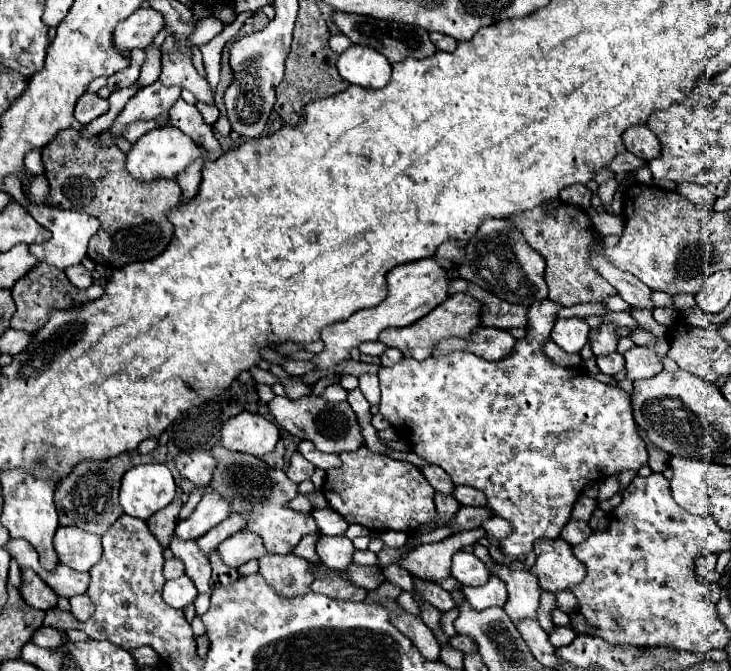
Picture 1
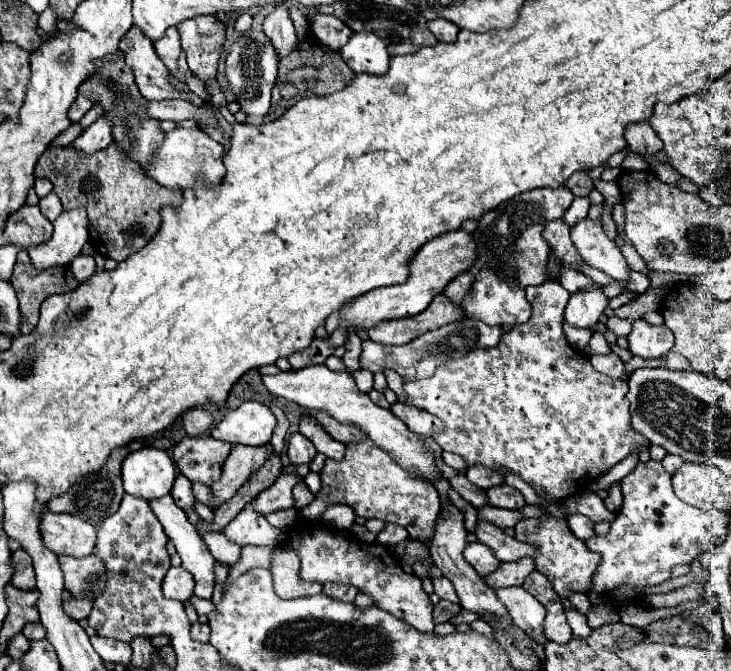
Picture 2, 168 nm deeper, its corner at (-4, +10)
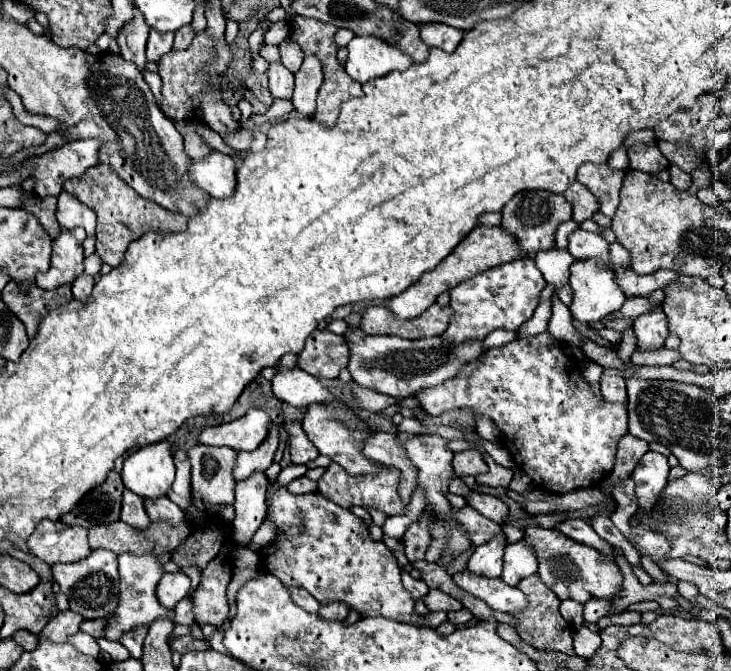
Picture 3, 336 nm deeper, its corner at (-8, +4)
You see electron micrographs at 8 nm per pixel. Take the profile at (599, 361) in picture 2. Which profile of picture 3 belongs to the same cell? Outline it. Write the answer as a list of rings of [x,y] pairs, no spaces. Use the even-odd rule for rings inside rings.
[[[604,374],[602,380],[600,380],[600,390],[602,390],[602,396],[608,402],[612,402],[612,404],[626,404],[626,386],[624,386],[622,378]]]

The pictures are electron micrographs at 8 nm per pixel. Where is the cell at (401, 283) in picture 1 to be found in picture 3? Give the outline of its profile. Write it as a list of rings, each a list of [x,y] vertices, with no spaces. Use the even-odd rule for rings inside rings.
[[[476,226],[432,272],[424,272],[420,276],[420,280],[414,282],[414,286],[410,286],[402,294],[394,296],[390,300],[390,304],[388,304],[388,308],[398,318],[416,318],[428,306],[432,306],[442,292],[452,290],[460,282],[464,282],[466,278],[472,278],[472,276],[476,276],[480,272],[486,272],[486,270],[496,268],[496,266],[502,266],[506,262],[514,262],[518,258],[522,258],[520,244],[518,244],[516,238],[512,238],[512,234],[508,230],[502,230],[502,226],[494,226],[494,228],[490,228],[490,226]]]

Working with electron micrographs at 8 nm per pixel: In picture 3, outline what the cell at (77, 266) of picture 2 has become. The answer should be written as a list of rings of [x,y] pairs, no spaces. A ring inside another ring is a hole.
[[[82,274],[80,278],[76,278],[76,280],[72,282],[72,296],[74,296],[74,300],[84,302],[84,300],[90,296],[92,286],[94,286],[94,278],[92,278],[92,276]]]

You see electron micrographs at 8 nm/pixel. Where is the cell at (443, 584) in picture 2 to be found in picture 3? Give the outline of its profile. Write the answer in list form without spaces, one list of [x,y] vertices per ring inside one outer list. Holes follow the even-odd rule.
[[[430,590],[426,596],[424,596],[424,604],[428,610],[444,610],[444,612],[450,612],[450,610],[460,610],[462,604],[458,600],[454,600],[452,596],[444,594],[442,590]]]

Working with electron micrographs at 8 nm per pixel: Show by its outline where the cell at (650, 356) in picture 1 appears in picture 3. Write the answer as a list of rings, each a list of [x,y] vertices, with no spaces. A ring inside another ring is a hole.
[[[654,290],[650,296],[648,296],[650,304],[652,304],[652,310],[638,316],[634,320],[634,332],[638,336],[638,346],[642,350],[658,350],[664,346],[664,340],[668,336],[668,320],[666,320],[666,314],[662,310],[662,300],[664,300],[664,292],[662,290]]]

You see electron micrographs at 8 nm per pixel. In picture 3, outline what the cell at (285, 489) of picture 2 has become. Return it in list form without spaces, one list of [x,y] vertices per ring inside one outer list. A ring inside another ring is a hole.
[[[300,476],[288,484],[288,490],[292,494],[308,494],[308,492],[314,492],[316,488],[318,488],[318,484],[314,480],[310,480],[308,476]]]

